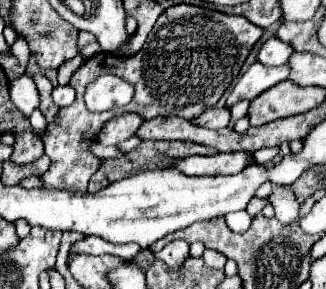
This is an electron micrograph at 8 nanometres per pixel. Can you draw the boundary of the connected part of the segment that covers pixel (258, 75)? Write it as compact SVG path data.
M253 63L243 73L239 83L231 89L231 93L229 93L227 101L225 101L225 107L231 109L239 101L253 101L257 95L261 95L269 87L285 81L287 77L289 77L289 65L281 65L277 69L269 69L265 65Z

